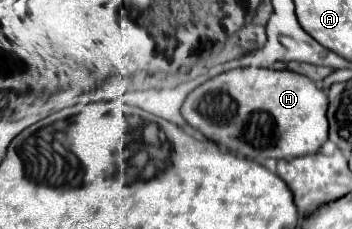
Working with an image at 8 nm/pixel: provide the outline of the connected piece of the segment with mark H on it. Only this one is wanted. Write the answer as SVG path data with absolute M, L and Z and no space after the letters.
M239 67L221 73L195 91L183 103L185 121L215 141L243 157L289 159L317 153L327 141L327 95L317 85L293 71L273 71L257 67Z

